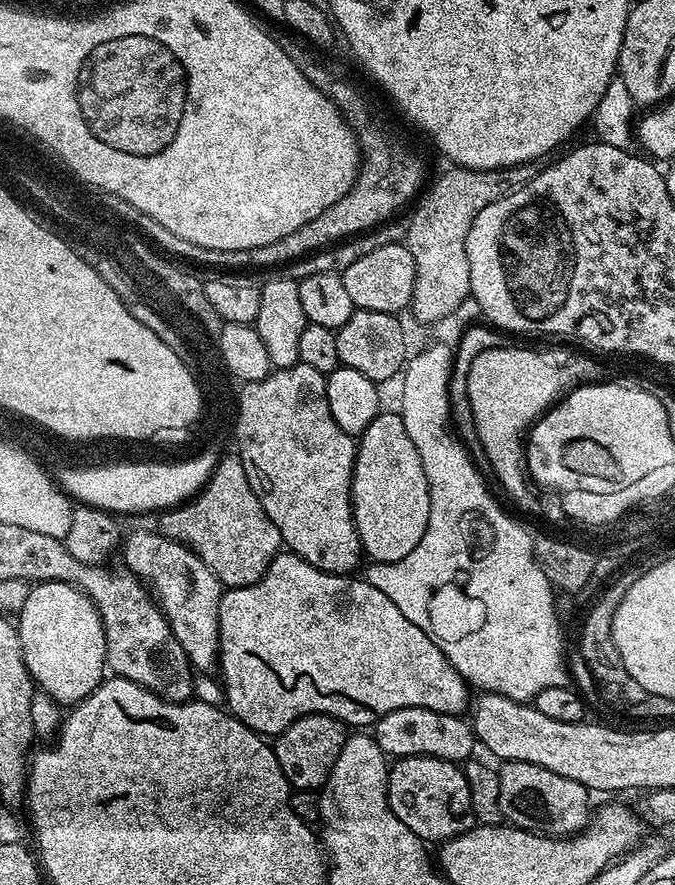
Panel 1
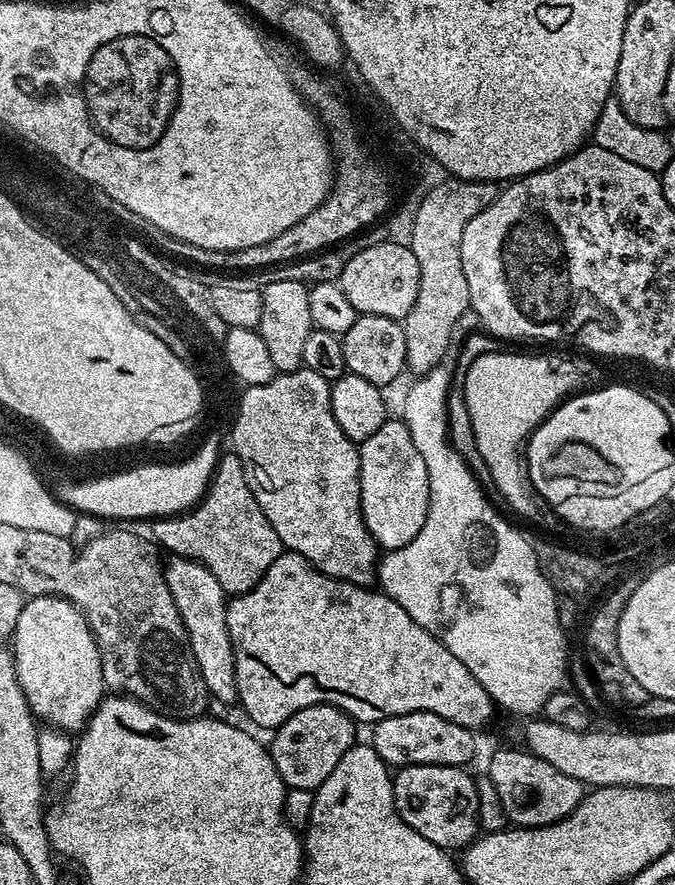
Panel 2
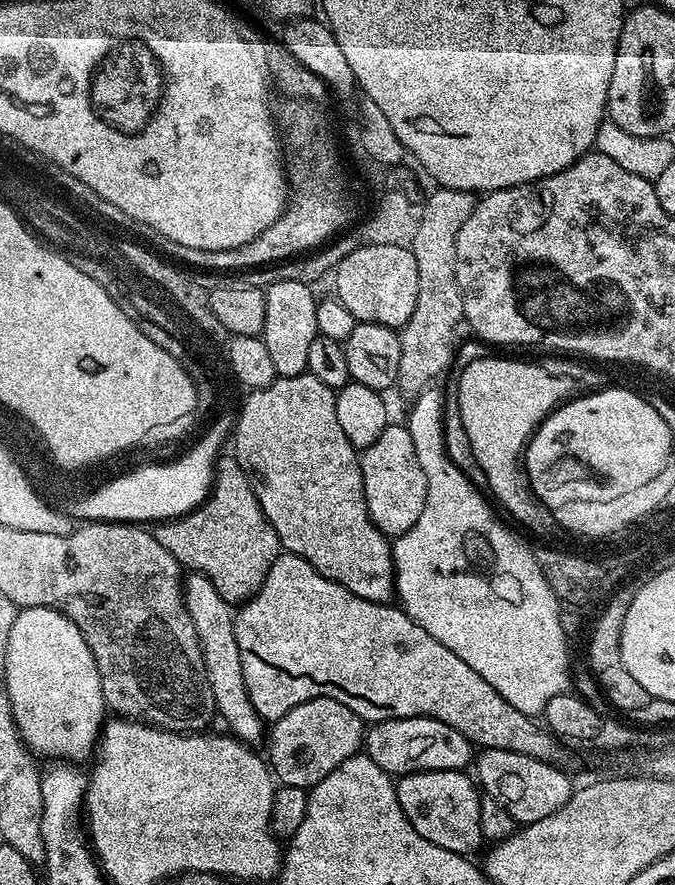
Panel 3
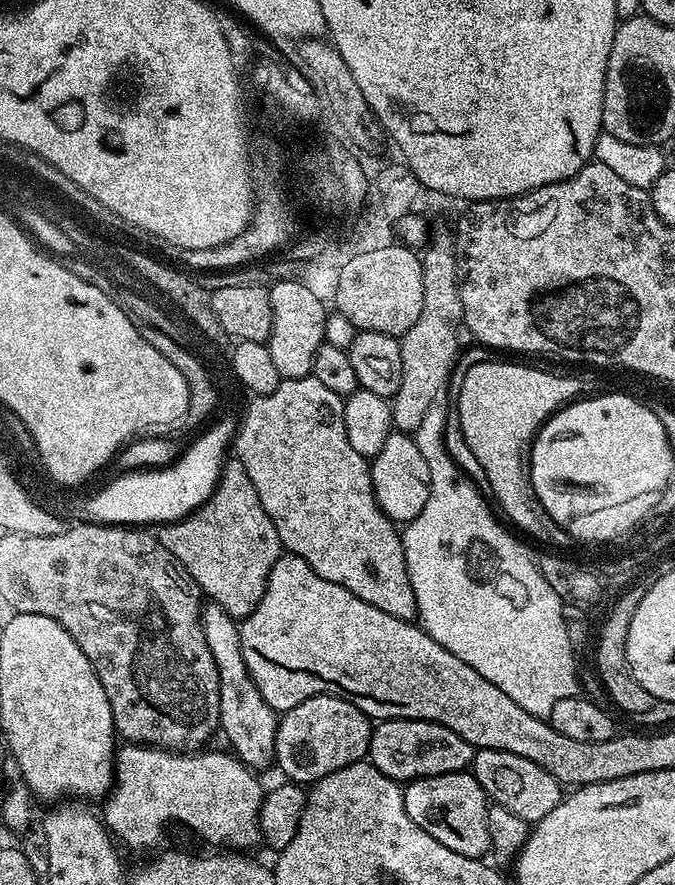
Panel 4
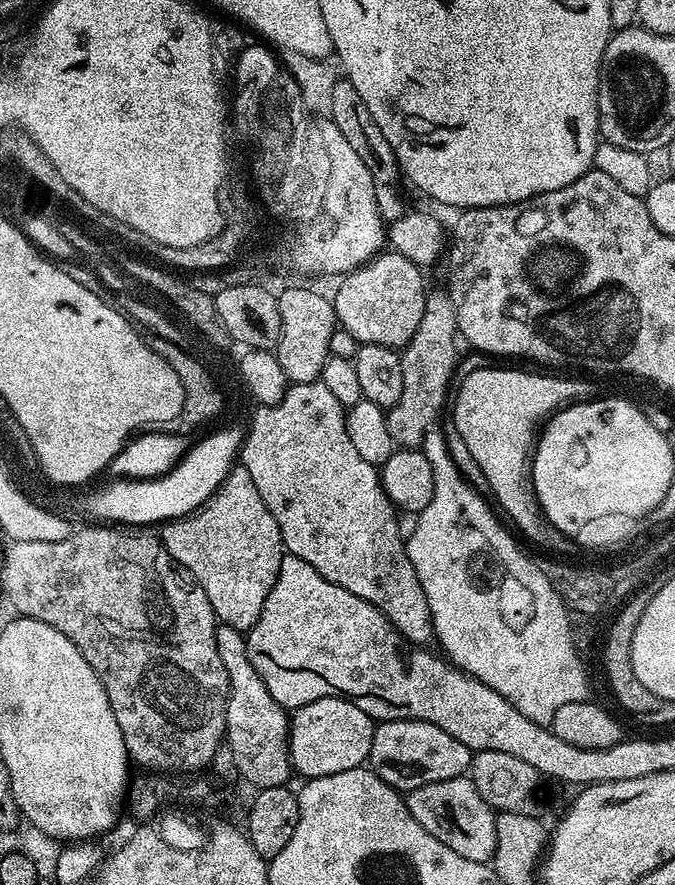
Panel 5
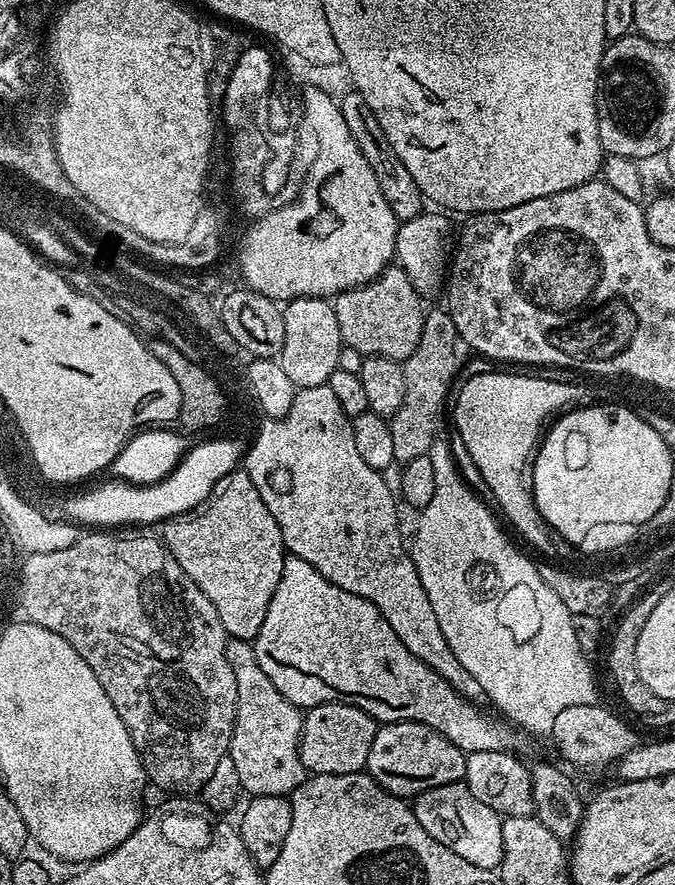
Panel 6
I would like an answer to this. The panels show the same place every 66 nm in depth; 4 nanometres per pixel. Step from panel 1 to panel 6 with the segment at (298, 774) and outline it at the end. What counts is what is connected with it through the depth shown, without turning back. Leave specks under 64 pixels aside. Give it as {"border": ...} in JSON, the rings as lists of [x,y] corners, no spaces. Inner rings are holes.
{"border":[[[319,704],[303,713],[304,725],[300,735],[300,757],[302,766],[318,776],[322,774],[354,774],[363,772],[368,767],[370,745],[374,742],[377,721],[353,704]]]}

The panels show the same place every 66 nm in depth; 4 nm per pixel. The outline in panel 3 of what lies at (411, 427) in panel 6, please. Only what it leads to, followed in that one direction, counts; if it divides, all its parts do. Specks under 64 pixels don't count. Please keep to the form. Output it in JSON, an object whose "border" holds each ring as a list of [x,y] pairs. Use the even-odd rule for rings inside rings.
{"border":[[[437,187],[435,191],[423,201],[419,209],[420,221],[410,241],[414,262],[418,262],[418,302],[414,302],[414,314],[410,314],[398,332],[402,359],[398,362],[396,382],[399,391],[404,391],[408,398],[419,396],[451,369],[458,347],[456,331],[460,324],[462,328],[464,320],[464,291],[456,273],[456,247],[458,230],[462,230],[466,218],[470,218],[478,196],[453,188]]]}

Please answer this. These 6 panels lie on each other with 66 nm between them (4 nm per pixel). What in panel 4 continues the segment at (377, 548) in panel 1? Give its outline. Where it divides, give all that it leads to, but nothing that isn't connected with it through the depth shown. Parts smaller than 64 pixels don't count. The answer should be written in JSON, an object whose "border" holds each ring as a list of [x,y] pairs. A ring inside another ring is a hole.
{"border":[[[393,430],[382,450],[371,457],[370,467],[376,501],[391,520],[403,526],[422,514],[422,506],[426,506],[426,498],[430,498],[430,466],[426,466],[426,458],[422,458],[415,439],[409,433]]]}

